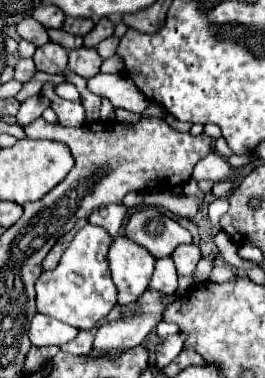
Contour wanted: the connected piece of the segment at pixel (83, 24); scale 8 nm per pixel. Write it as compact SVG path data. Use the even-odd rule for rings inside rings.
M66 16L64 20L64 30L68 30L70 34L76 34L76 36L86 36L90 30L92 30L94 22L88 20L88 18L72 18L72 16Z

